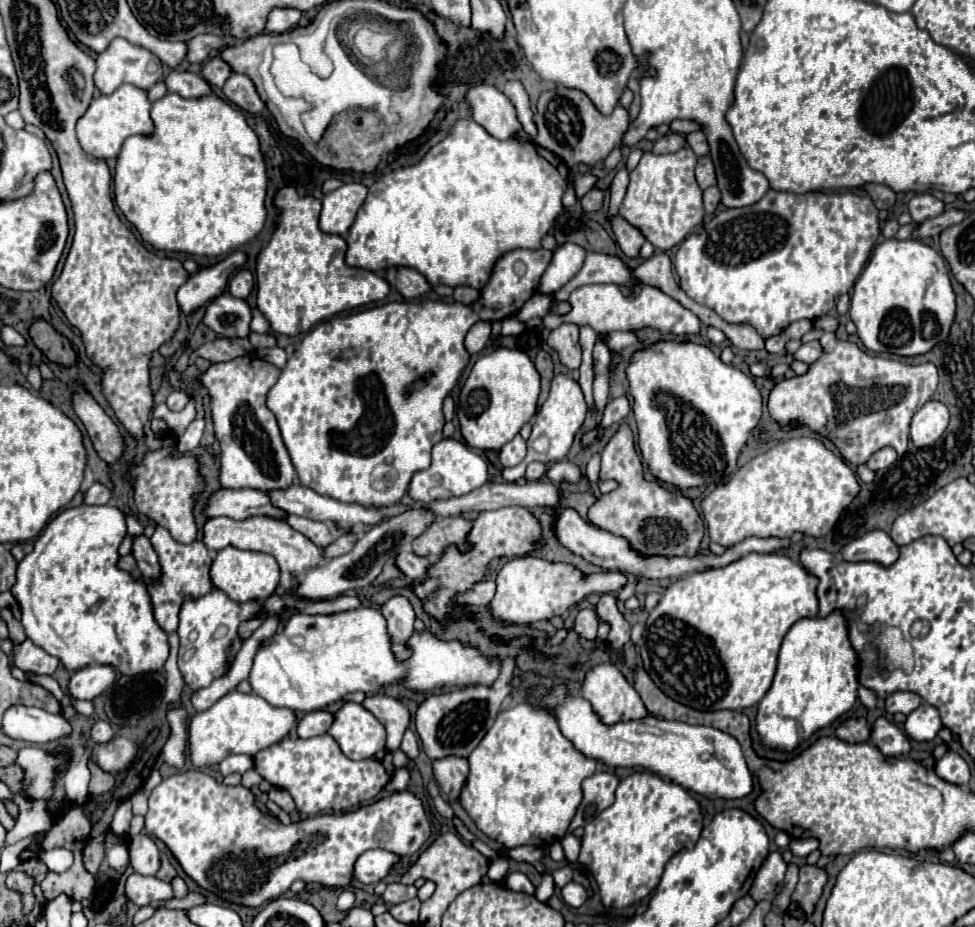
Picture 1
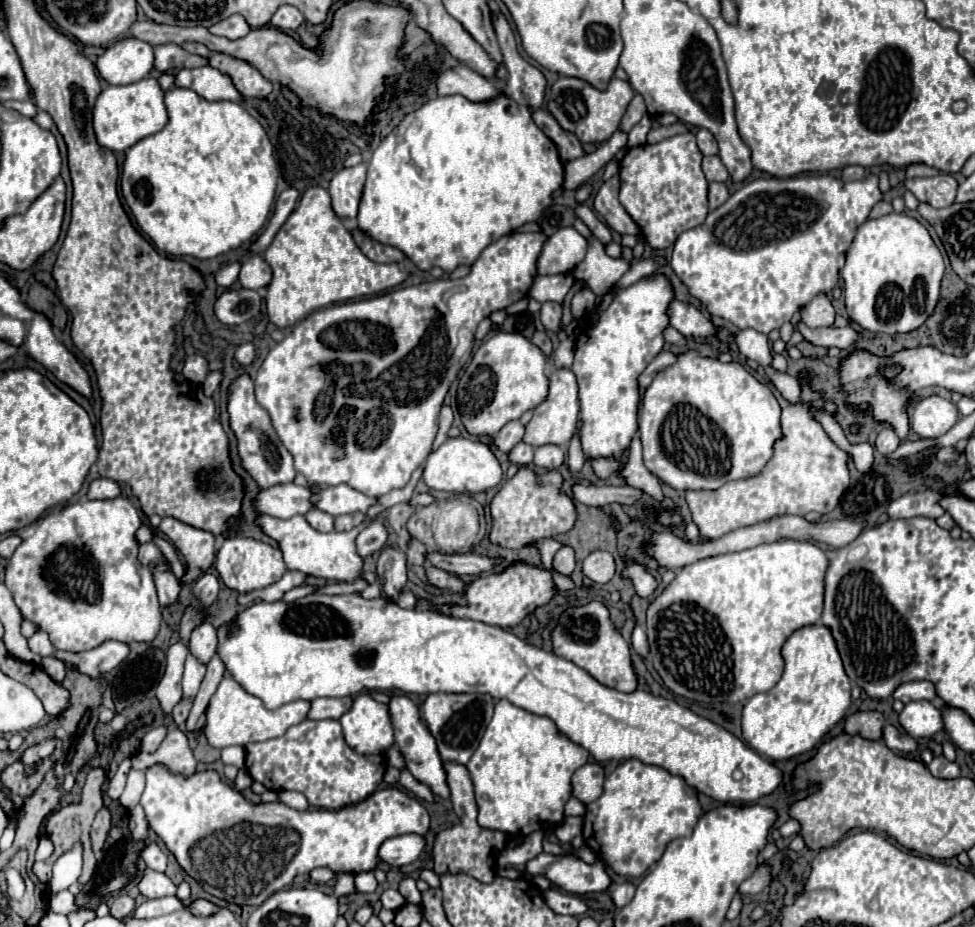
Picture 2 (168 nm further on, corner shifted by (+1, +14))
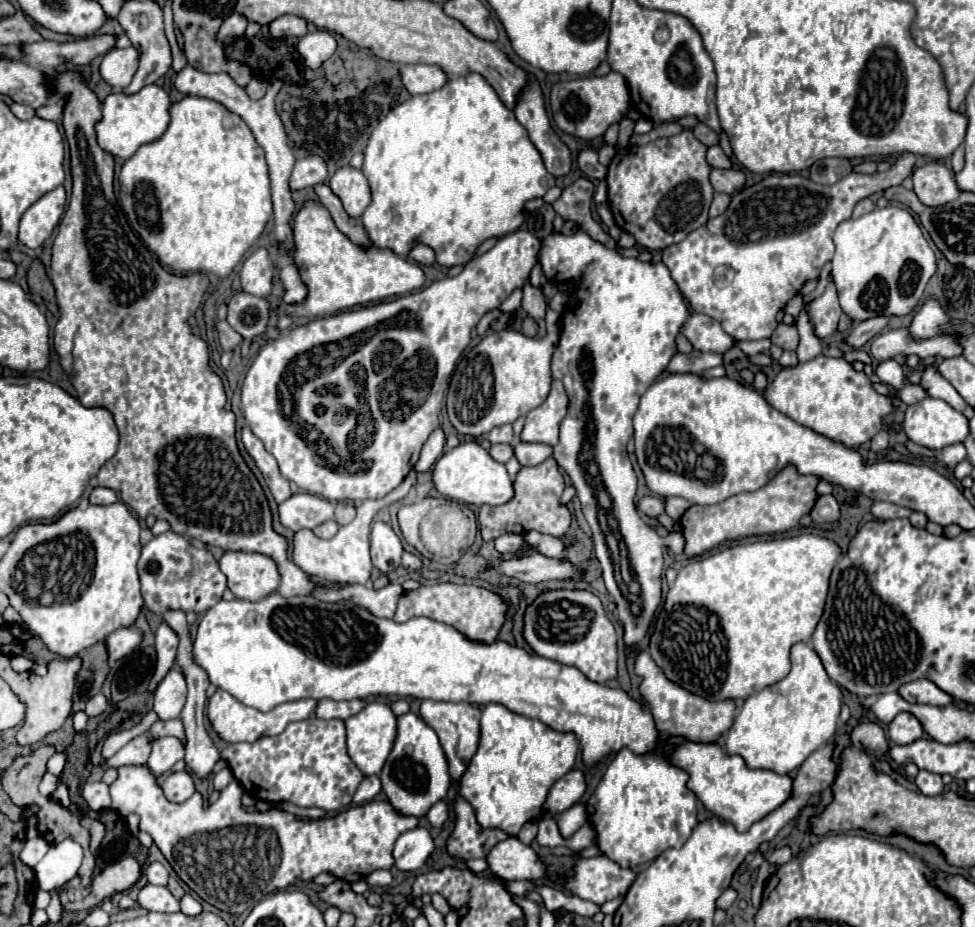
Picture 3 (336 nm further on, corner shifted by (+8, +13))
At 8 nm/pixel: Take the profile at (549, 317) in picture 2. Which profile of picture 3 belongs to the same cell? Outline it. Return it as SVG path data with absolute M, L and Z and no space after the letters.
M525 283L523 285L523 301L521 301L521 307L533 317L533 319L543 319L545 317L545 299L543 299L543 293L539 287L533 287L531 283Z

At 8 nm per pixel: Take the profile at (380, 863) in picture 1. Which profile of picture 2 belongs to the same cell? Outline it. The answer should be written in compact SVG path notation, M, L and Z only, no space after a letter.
M404 834L404 836L394 836L382 842L378 848L378 856L382 862L390 866L404 866L414 862L424 848L424 838L414 836L414 834Z

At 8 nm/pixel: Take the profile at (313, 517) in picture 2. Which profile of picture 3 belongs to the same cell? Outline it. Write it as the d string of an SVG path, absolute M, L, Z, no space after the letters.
M327 521L327 523L323 523L323 525L319 525L319 527L313 529L313 533L315 533L317 537L321 537L321 539L331 539L337 531L339 531L337 521Z

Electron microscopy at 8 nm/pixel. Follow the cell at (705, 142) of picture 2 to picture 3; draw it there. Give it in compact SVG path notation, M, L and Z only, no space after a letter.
M719 145L709 147L709 151L707 151L707 161L709 161L709 165L715 167L715 169L731 169L731 165L733 165L729 157L725 159L725 153L723 153L723 149L721 149Z

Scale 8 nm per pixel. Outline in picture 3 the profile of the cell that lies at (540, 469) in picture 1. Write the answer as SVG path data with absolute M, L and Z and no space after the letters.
M491 445L489 455L499 463L507 463L513 457L513 447L511 445Z

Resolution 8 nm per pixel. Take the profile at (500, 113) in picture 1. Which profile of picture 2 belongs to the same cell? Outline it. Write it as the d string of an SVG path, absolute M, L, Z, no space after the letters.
M456 66L442 72L436 84L440 96L460 94L470 102L490 102L500 94L500 88L490 78L484 78L468 66Z

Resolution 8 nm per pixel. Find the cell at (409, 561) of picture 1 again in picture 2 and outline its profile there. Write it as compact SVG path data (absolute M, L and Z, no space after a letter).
M442 552L426 554L426 564L458 576L464 576L464 574L478 576L482 572L488 572L496 562L498 560L480 556L480 554L442 554Z

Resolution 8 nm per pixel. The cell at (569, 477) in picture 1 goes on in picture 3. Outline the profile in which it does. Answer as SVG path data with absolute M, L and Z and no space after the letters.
M517 441L513 445L513 451L515 451L515 457L517 457L519 465L539 465L541 461L545 461L553 453L549 445L523 443L523 441Z

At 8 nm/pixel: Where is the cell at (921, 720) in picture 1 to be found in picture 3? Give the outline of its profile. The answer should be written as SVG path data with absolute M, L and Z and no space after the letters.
M899 713L889 725L889 741L893 745L909 745L923 735L923 727L911 713Z

